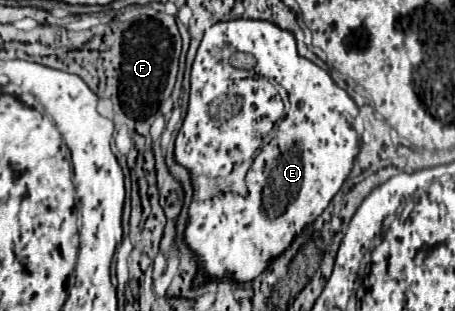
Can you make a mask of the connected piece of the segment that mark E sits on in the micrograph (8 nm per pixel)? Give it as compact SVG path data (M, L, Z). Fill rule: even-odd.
M237 18L237 20L227 20L227 22L217 22L213 24L203 40L201 46L197 50L195 62L193 62L193 70L191 70L191 98L189 98L189 110L187 116L183 120L183 126L177 134L175 140L175 158L179 164L183 164L185 168L191 170L191 178L193 178L193 202L189 206L189 226L185 230L185 240L189 244L189 248L195 252L197 260L199 260L199 276L195 280L195 284L201 284L205 278L215 278L215 276L223 276L223 274L233 274L237 282L247 282L253 280L255 276L259 276L265 270L265 264L269 264L269 260L273 260L277 254L281 254L287 246L289 240L293 240L293 236L297 232L301 232L301 228L305 228L305 224L313 222L331 202L331 198L339 192L343 180L347 178L347 174L351 172L353 160L357 156L357 148L359 148L359 134L353 128L353 120L357 116L357 104L353 102L353 98L339 88L333 78L321 70L319 66L315 66L311 60L299 56L297 52L297 42L291 30L283 30L277 24L269 22L269 20L245 20L245 18ZM235 52L243 52L243 54L251 54L255 56L255 66L251 70L245 68L235 68L229 62L229 56ZM249 164L249 170L245 174L245 196L239 192L231 192L231 190L223 190L219 188L219 182L223 178L227 178L237 166Z

